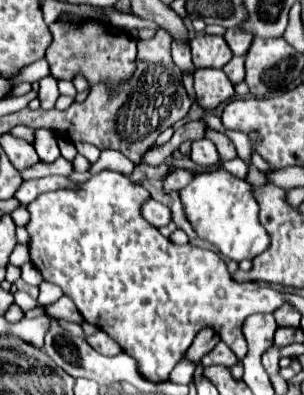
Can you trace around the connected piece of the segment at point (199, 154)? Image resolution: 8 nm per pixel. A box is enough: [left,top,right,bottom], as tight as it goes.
[192,140,220,168]

